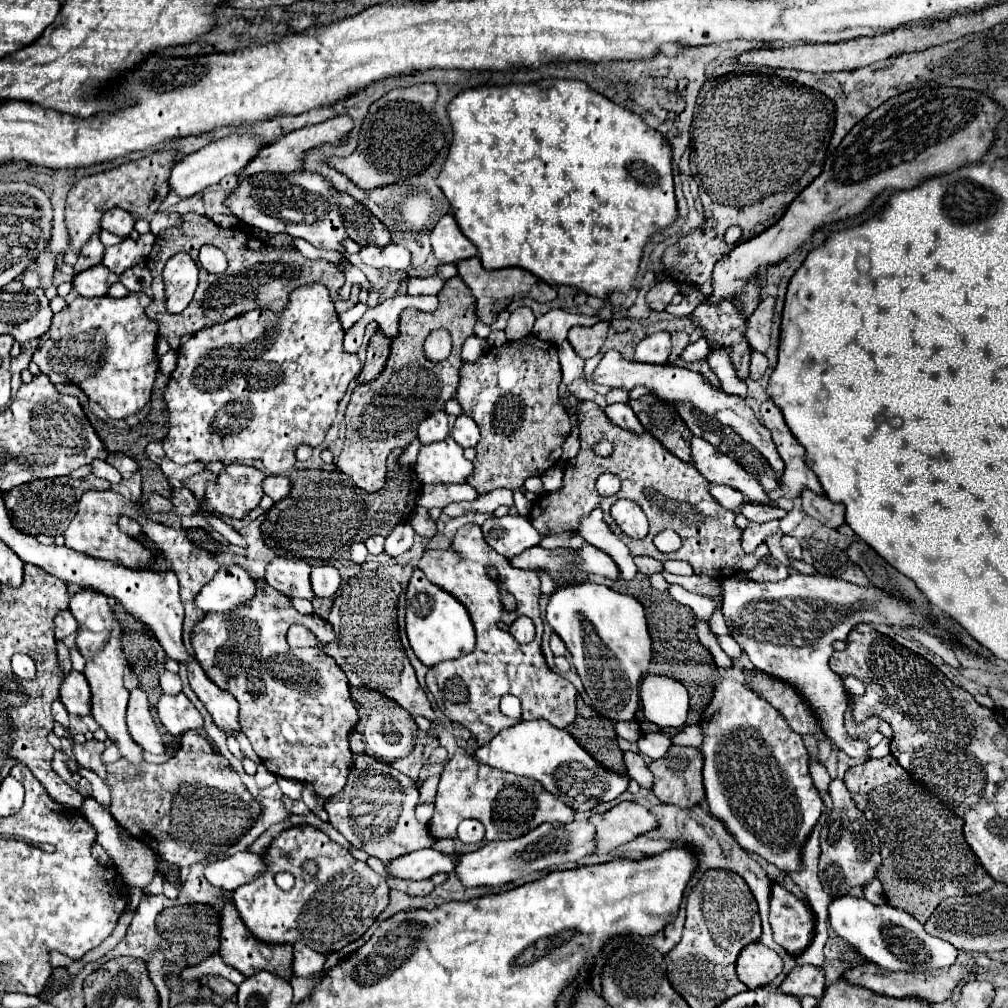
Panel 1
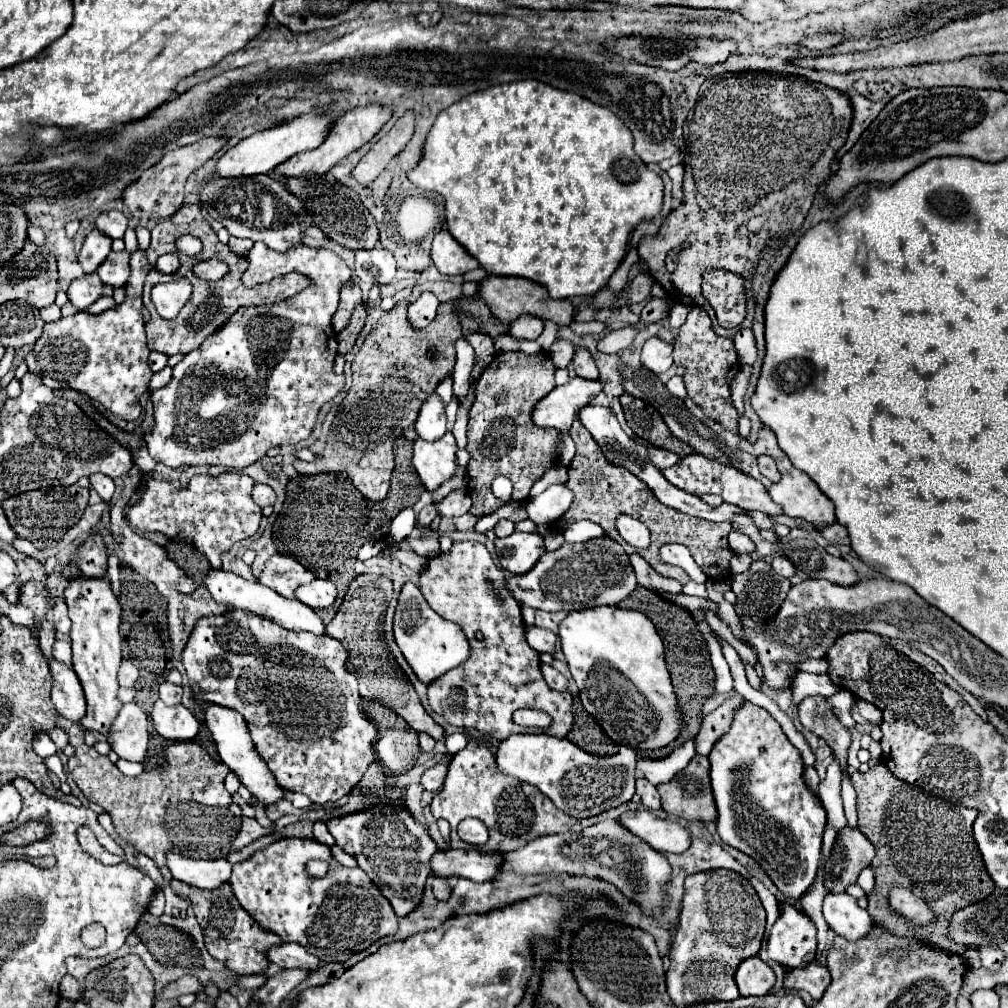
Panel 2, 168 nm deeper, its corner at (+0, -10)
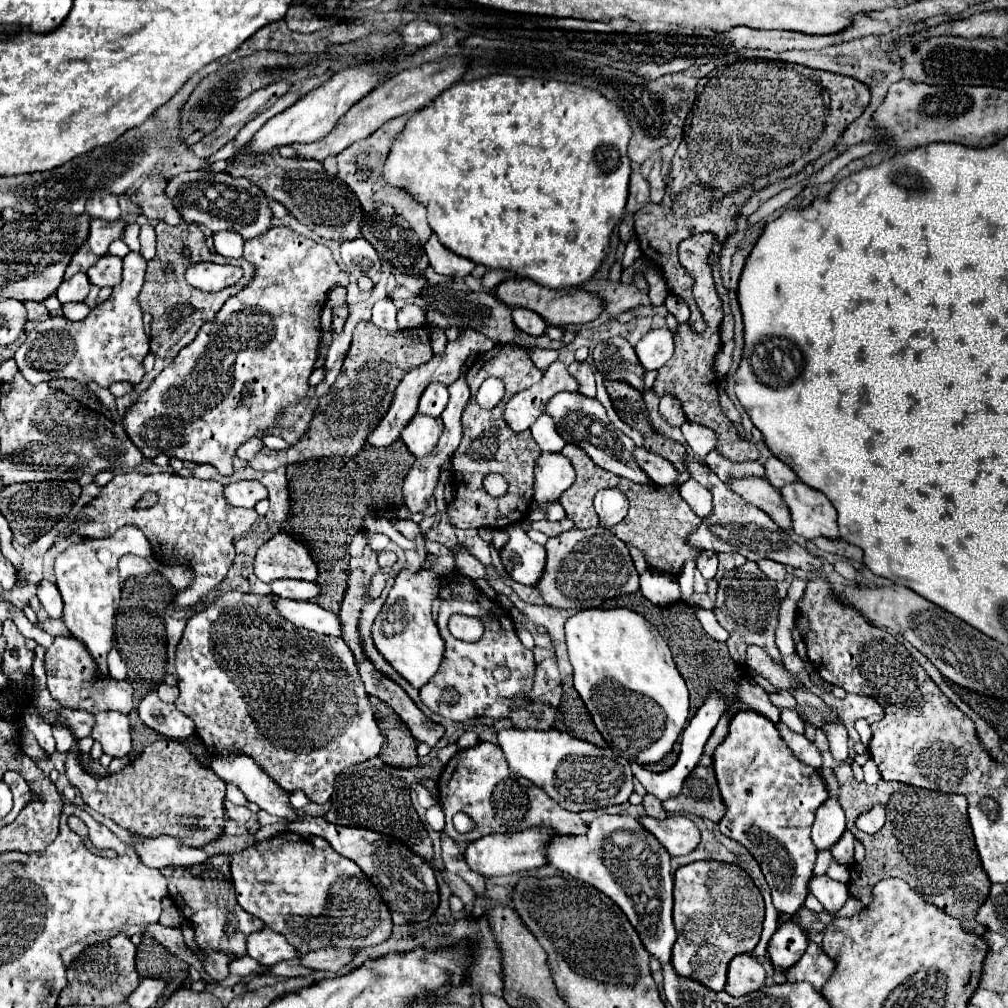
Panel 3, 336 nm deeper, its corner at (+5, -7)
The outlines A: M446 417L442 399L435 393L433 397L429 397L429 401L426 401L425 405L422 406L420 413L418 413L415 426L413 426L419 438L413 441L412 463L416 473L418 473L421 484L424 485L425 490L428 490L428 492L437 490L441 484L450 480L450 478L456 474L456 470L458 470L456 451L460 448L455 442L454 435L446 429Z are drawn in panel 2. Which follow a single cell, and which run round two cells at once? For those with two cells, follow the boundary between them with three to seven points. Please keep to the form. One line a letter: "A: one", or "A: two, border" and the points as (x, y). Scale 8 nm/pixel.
A: two, border (446, 430), (436, 441), (419, 438)

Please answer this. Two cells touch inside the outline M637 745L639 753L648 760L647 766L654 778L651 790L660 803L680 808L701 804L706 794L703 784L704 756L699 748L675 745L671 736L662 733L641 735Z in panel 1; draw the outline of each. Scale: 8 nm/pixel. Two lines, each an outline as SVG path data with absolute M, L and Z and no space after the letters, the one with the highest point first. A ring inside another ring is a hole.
M662 733L644 734L637 741L639 753L648 761L660 760L666 756L673 744L671 736Z
M673 744L666 756L660 760L648 761L647 766L652 772L654 784L652 792L660 803L692 808L700 805L706 798L703 784L704 756L699 748Z

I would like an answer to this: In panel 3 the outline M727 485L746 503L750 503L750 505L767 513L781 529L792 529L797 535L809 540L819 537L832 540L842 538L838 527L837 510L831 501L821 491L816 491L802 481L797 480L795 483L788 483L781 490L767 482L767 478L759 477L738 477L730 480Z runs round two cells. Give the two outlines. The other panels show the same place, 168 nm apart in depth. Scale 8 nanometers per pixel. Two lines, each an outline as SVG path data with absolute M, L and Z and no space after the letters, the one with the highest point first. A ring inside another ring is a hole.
M738 477L730 480L727 485L746 503L767 513L778 527L784 530L792 529L789 506L786 505L780 490L767 482L767 478Z
M797 480L780 490L792 520L792 530L805 539L840 539L838 514L827 496Z

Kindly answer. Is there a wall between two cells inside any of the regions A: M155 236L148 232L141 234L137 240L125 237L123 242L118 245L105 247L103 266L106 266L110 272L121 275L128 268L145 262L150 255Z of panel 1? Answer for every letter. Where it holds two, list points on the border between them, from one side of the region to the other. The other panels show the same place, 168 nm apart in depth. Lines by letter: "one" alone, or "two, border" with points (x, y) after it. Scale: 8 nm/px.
A: one

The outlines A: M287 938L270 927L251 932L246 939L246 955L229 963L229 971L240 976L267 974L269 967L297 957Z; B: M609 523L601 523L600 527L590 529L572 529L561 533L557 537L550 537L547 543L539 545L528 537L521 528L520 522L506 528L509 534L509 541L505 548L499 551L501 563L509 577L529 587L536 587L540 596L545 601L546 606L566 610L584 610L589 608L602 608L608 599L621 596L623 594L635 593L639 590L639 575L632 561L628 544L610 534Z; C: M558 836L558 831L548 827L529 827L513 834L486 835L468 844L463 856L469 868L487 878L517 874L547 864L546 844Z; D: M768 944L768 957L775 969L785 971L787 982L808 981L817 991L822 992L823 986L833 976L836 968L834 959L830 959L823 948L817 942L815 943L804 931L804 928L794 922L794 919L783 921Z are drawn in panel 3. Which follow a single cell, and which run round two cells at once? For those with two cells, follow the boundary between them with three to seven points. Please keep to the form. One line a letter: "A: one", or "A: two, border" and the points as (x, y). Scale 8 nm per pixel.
A: two, border (246, 954), (257, 960), (268, 967)
B: two, border (544, 546), (546, 560), (543, 573), (536, 586)
C: one
D: two, border (809, 937), (802, 955), (785, 971)

